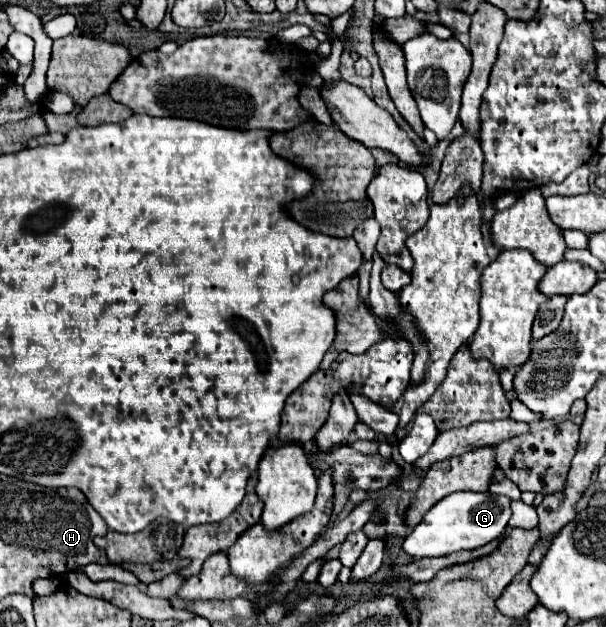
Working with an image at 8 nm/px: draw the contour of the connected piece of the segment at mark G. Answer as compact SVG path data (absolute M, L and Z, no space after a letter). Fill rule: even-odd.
M460 491L438 501L424 519L414 527L414 531L404 541L404 551L416 559L420 557L442 557L460 549L476 549L482 547L502 535L512 517L510 509L512 499L506 495L492 493L474 493Z

